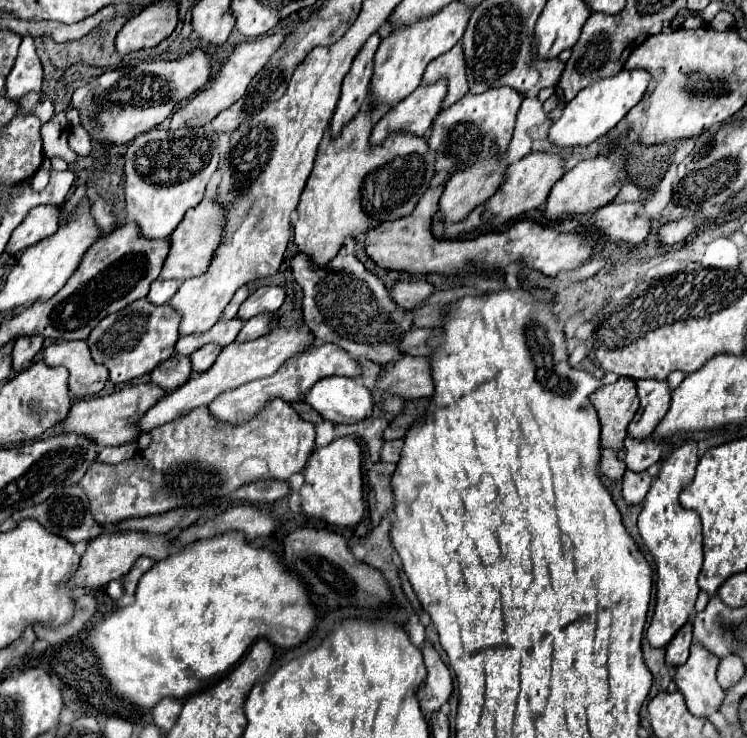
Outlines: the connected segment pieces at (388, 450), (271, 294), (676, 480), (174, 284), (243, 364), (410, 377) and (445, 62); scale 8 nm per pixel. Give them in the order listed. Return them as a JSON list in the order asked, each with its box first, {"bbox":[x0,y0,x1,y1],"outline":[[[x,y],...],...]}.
[{"bbox":[380,440,402,464],"outline":[[[390,440],[390,442],[384,442],[382,450],[380,450],[380,458],[386,460],[386,462],[392,462],[396,464],[400,460],[400,452],[402,452],[402,440]]]},{"bbox":[238,286,286,320],"outline":[[[262,286],[254,294],[248,296],[248,300],[240,306],[238,318],[250,320],[256,314],[262,312],[276,312],[286,300],[286,290],[280,286]]]},{"bbox":[638,442,702,648],"outline":[[[684,442],[674,448],[672,454],[662,462],[650,492],[644,498],[644,508],[638,516],[640,536],[654,556],[658,580],[656,580],[656,608],[652,622],[646,630],[646,638],[654,648],[664,648],[674,638],[674,634],[688,622],[694,612],[694,602],[700,592],[696,578],[702,570],[702,524],[694,510],[680,506],[680,492],[692,482],[698,466],[698,446],[696,442]]]},{"bbox":[148,278,180,306],"outline":[[[158,278],[152,282],[150,286],[150,292],[148,292],[148,300],[156,306],[160,304],[166,304],[178,290],[180,282],[178,280],[164,280],[164,278]]]},{"bbox":[138,328,314,432],"outline":[[[274,328],[268,336],[256,338],[256,340],[248,340],[248,342],[232,342],[228,344],[222,354],[218,356],[218,360],[214,362],[214,366],[208,372],[196,374],[194,378],[190,378],[184,386],[180,386],[178,390],[174,390],[172,394],[168,394],[166,398],[162,398],[156,406],[152,406],[142,420],[138,422],[140,432],[150,432],[156,426],[162,426],[164,422],[170,422],[198,406],[208,406],[218,394],[232,390],[234,386],[246,384],[250,380],[256,378],[266,378],[272,376],[288,358],[304,352],[308,346],[312,346],[314,336],[312,332],[304,332],[300,328]]]},{"bbox":[378,356,434,400],"outline":[[[402,356],[398,362],[384,366],[378,376],[378,390],[392,392],[404,400],[428,398],[434,392],[430,360],[424,356]]]},{"bbox":[424,42,468,108],"outline":[[[460,42],[428,64],[428,68],[424,72],[424,82],[430,84],[430,82],[436,82],[440,78],[448,78],[448,94],[444,98],[442,108],[452,106],[462,96],[468,94],[466,62],[464,62],[464,50],[462,50]]]}]

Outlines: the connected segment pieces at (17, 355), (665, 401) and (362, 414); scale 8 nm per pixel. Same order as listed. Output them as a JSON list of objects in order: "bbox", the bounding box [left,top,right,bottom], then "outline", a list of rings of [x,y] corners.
[{"bbox":[12,336,44,372],"outline":[[[42,336],[18,338],[14,342],[14,350],[12,350],[12,368],[14,368],[14,372],[22,370],[26,366],[26,362],[30,362],[40,352],[42,342],[44,342]]]},{"bbox":[628,380,670,440],"outline":[[[638,380],[636,382],[640,396],[640,410],[628,426],[628,434],[636,440],[648,438],[660,420],[666,416],[670,406],[670,386],[668,380]]]},{"bbox":[302,376,374,424],"outline":[[[344,376],[322,378],[302,400],[334,424],[360,422],[368,418],[374,408],[372,394],[360,382]]]}]

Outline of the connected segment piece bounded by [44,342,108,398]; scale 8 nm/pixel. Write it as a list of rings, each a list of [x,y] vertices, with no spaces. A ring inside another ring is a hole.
[[[58,342],[44,350],[44,362],[48,366],[64,366],[70,372],[70,392],[76,398],[98,394],[106,380],[108,370],[96,364],[90,356],[86,342]]]

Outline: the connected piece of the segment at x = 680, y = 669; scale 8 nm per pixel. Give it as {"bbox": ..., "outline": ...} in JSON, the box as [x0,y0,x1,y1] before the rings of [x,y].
{"bbox":[674,644,724,718],"outline":[[[692,644],[690,658],[676,666],[674,682],[678,692],[686,698],[686,706],[692,714],[706,718],[724,702],[724,690],[716,682],[718,662],[720,658],[704,650],[704,646]]]}

